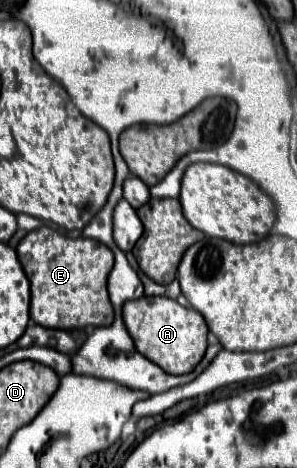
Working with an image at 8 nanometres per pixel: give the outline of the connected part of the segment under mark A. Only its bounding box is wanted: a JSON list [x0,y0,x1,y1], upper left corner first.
[123,296,207,374]

